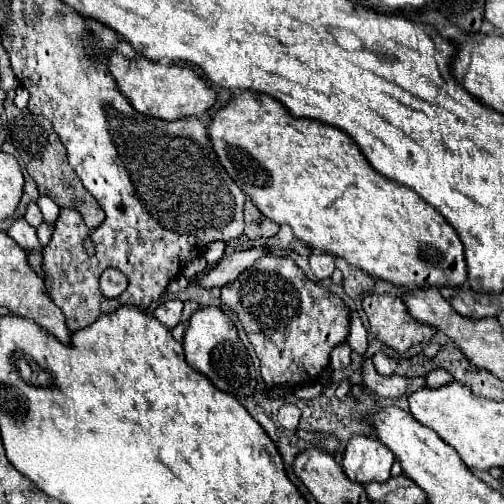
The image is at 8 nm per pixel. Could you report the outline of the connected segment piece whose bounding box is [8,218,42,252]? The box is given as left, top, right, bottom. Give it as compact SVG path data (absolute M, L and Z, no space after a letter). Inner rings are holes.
M24 218L16 220L16 222L10 226L8 236L14 238L14 240L16 240L24 250L28 250L28 252L42 252L42 244L38 242L36 230L34 230Z

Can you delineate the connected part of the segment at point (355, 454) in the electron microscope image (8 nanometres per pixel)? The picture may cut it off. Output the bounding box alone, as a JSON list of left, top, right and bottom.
[342,436,394,484]

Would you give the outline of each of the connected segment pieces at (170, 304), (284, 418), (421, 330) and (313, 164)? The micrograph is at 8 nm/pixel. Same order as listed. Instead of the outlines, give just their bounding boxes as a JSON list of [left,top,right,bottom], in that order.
[[154,300,182,330],[278,404,300,430],[362,292,434,354],[208,92,466,290]]

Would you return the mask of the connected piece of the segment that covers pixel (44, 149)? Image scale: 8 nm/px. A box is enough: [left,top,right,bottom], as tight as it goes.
[4,103,104,230]

